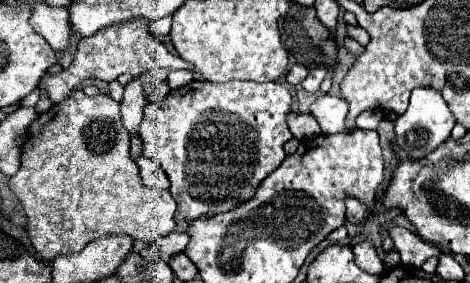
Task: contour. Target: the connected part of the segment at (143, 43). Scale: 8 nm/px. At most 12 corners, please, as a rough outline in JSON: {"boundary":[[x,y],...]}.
{"boundary":[[150,21],[106,27],[78,43],[68,69],[40,79],[58,105],[88,79],[114,81],[154,67],[188,69]]}

